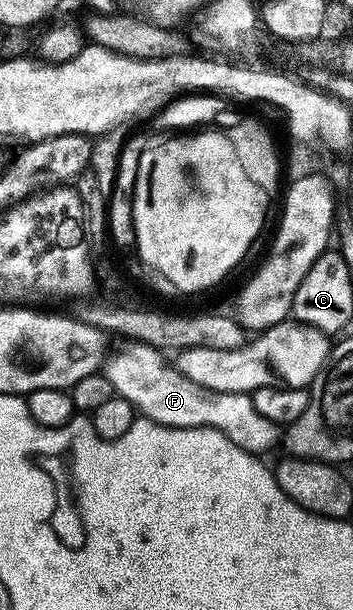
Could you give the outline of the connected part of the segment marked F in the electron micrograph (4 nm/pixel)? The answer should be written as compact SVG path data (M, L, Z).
M130 341L121 352L113 357L112 355L104 365L103 373L109 378L118 396L123 396L140 412L142 417L153 420L158 424L168 428L216 428L225 438L229 438L237 446L241 446L245 451L252 454L264 454L275 443L280 443L280 425L269 422L265 414L257 411L257 406L253 406L250 395L245 392L218 392L212 388L206 388L185 378L178 367L169 366L164 358L162 351L158 348L147 345L144 342Z

